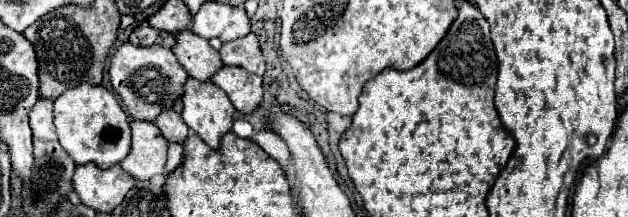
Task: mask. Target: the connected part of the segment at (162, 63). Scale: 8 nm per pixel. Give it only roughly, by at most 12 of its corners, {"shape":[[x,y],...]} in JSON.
{"shape":[[123,43],[111,83],[137,121],[155,121],[185,93],[171,49]]}

